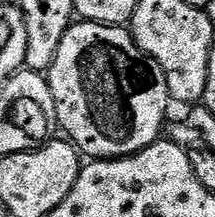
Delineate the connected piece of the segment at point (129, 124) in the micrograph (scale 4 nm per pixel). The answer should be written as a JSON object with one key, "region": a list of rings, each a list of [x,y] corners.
{"region":[[[76,21],[65,32],[61,48],[57,48],[57,56],[45,77],[53,92],[58,129],[68,134],[64,135],[80,155],[91,160],[128,158],[160,141],[162,134],[159,133],[167,118],[167,106],[172,105],[171,93],[165,84],[165,72],[161,72],[161,64],[157,64],[153,56],[146,54],[136,44],[130,29],[106,26],[100,22]]]}

